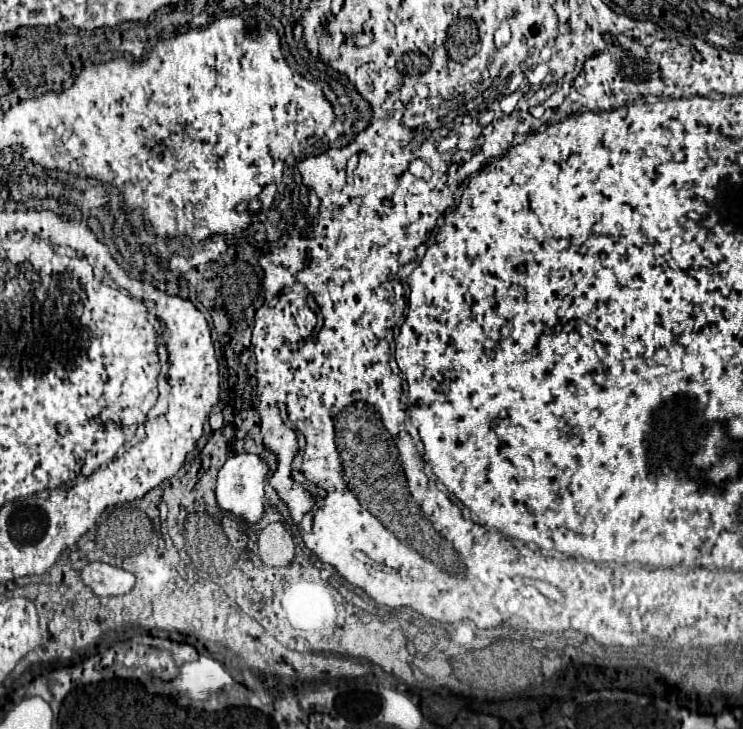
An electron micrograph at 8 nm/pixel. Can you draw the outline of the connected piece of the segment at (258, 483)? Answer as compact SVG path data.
M235 454L227 458L223 468L219 470L217 478L217 502L223 510L229 510L237 518L243 518L247 522L259 522L263 516L263 502L265 502L265 478L269 472L269 464L265 458L257 454Z

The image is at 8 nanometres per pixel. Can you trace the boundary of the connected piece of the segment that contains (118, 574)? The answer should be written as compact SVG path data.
M89 562L81 570L81 580L97 596L125 594L135 586L135 576L131 572L125 572L123 568L117 568L105 562Z

